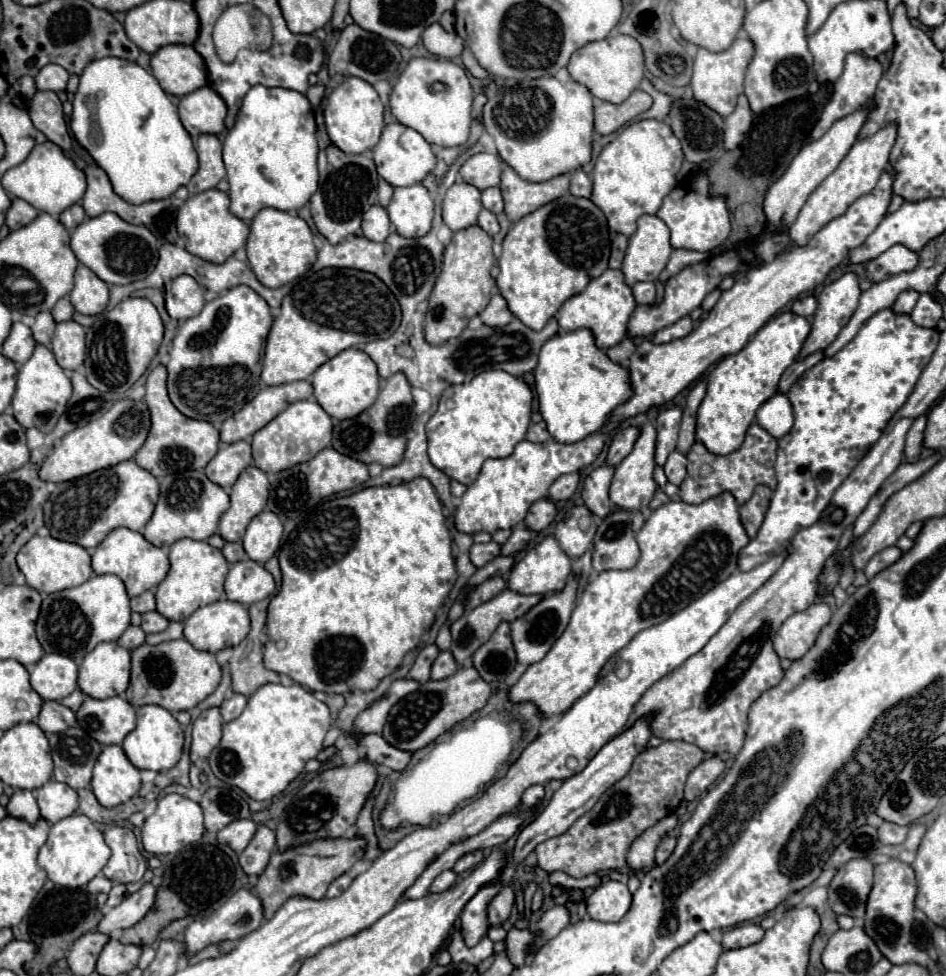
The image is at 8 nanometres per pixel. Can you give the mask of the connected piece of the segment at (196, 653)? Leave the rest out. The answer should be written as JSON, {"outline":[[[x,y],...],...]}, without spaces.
{"outline":[[[187,640],[161,642],[157,646],[143,644],[131,652],[131,684],[129,700],[133,704],[157,704],[169,712],[189,710],[203,702],[219,684],[221,668],[211,652],[195,650]]]}

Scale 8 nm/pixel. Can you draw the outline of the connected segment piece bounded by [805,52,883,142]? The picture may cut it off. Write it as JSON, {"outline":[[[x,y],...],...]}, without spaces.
{"outline":[[[855,52],[855,54],[849,54],[849,56],[845,58],[845,72],[843,72],[843,76],[839,76],[839,80],[835,82],[833,96],[831,96],[829,104],[825,106],[821,118],[815,122],[811,134],[809,134],[809,138],[807,138],[805,142],[819,140],[819,138],[833,126],[833,122],[837,122],[837,120],[841,120],[841,118],[857,112],[857,110],[865,108],[865,104],[867,104],[867,102],[871,100],[871,96],[875,94],[877,82],[881,80],[881,74],[883,74],[883,68],[881,68],[881,64],[879,64],[877,60],[867,60],[867,58],[859,56],[857,52]]]}

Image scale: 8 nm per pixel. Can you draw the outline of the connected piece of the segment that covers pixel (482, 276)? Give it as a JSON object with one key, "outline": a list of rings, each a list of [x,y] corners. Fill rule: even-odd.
{"outline":[[[469,226],[453,234],[451,244],[445,248],[443,268],[429,298],[429,310],[425,320],[425,340],[429,344],[443,344],[449,338],[459,336],[465,330],[467,322],[489,304],[493,288],[489,272],[495,264],[491,244],[491,236],[487,236],[479,226]]]}

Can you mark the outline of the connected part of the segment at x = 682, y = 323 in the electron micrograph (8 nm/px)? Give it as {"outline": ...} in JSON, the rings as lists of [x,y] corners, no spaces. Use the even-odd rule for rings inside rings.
{"outline":[[[683,316],[681,320],[677,320],[673,326],[667,326],[663,330],[659,330],[655,336],[653,336],[653,342],[655,344],[665,344],[665,342],[671,342],[675,338],[683,338],[687,336],[689,332],[693,330],[693,320],[689,316]]]}

